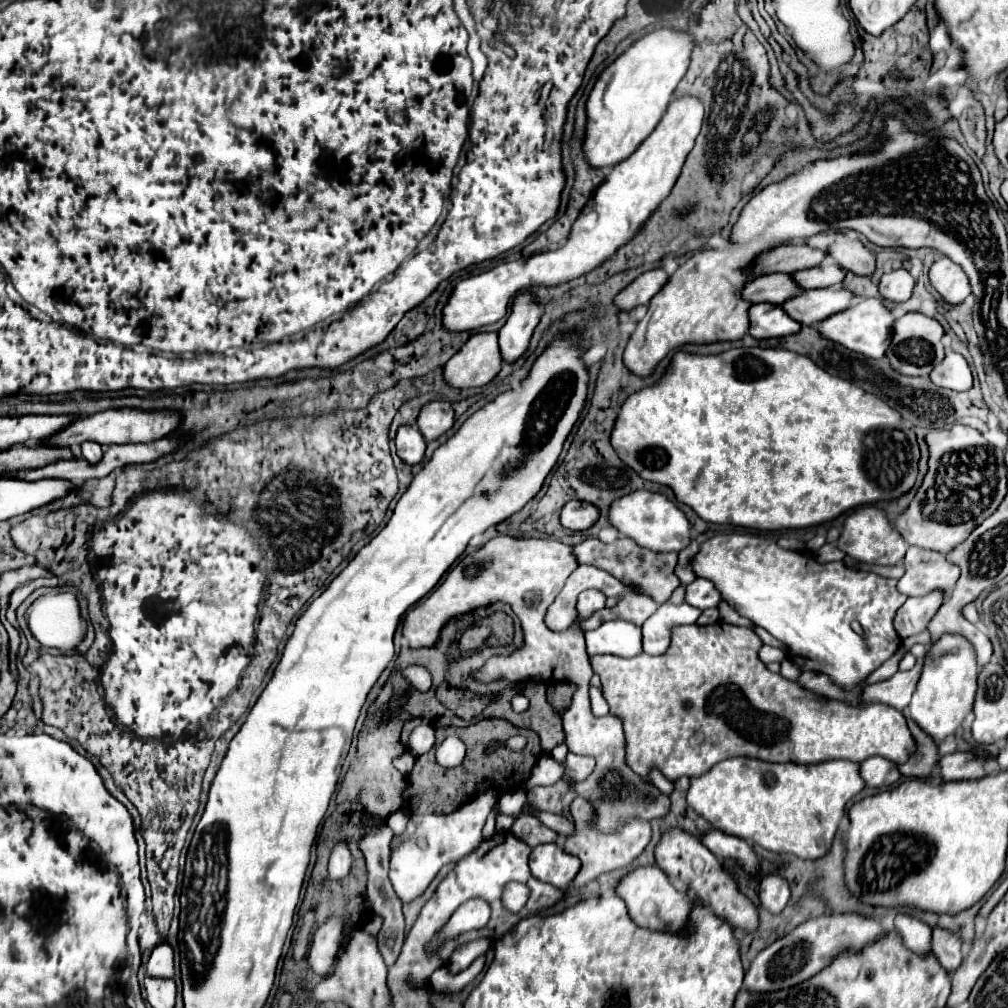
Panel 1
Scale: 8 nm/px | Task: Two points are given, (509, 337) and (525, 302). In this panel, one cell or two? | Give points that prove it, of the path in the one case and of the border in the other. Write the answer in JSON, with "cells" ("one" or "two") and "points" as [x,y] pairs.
{"cells":"one","points":[[519,320]]}

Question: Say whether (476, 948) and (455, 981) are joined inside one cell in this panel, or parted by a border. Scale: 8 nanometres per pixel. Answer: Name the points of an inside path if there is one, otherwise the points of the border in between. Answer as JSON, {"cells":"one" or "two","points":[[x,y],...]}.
{"cells":"two","points":[[447,966],[447,968],[450,968],[450,971],[452,973],[459,973],[460,971],[467,969],[478,957],[486,955]]}

